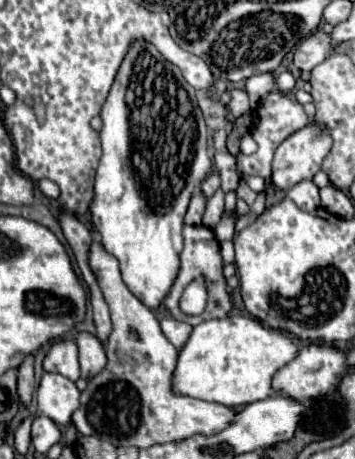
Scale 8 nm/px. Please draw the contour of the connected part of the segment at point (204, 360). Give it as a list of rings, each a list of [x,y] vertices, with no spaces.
[[[232,315],[202,321],[194,327],[184,349],[180,349],[174,371],[174,391],[228,407],[242,407],[274,397],[276,389],[272,387],[272,377],[296,355],[298,345],[288,333],[264,327],[254,317]]]

